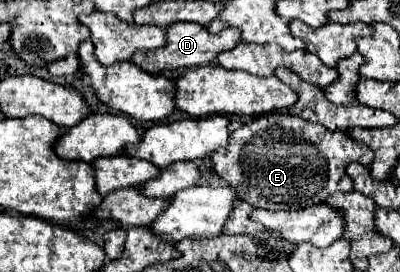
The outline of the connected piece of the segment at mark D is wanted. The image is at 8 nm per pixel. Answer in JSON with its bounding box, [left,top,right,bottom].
[133,23,241,73]

